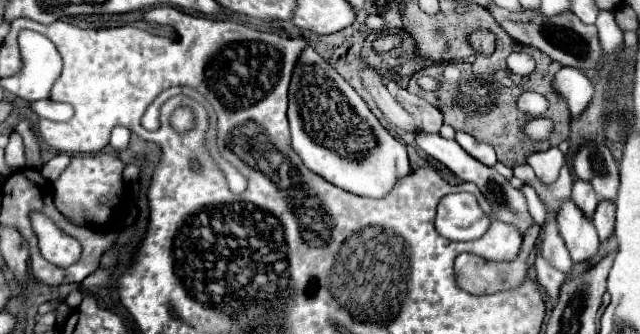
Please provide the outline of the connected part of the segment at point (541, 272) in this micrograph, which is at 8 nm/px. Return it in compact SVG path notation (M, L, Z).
M537 247L537 257L535 257L535 277L537 277L537 283L547 291L547 295L549 295L551 299L557 297L561 283L567 279L565 273L557 271L557 269L541 255L539 247Z

